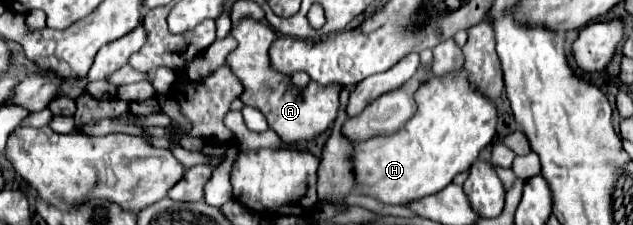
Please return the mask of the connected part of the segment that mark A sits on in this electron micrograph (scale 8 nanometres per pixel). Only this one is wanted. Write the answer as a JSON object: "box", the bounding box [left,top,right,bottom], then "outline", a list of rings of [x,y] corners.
{"box":[227,18,343,142],"outline":[[[247,18],[231,30],[231,36],[235,36],[239,48],[235,48],[227,56],[227,66],[231,66],[239,82],[243,82],[241,102],[259,108],[265,114],[269,126],[283,142],[313,140],[333,124],[339,110],[339,92],[343,86],[319,86],[319,82],[309,82],[305,88],[295,88],[291,78],[271,70],[267,54],[271,42],[275,42],[277,36],[265,22],[255,22]]]}

